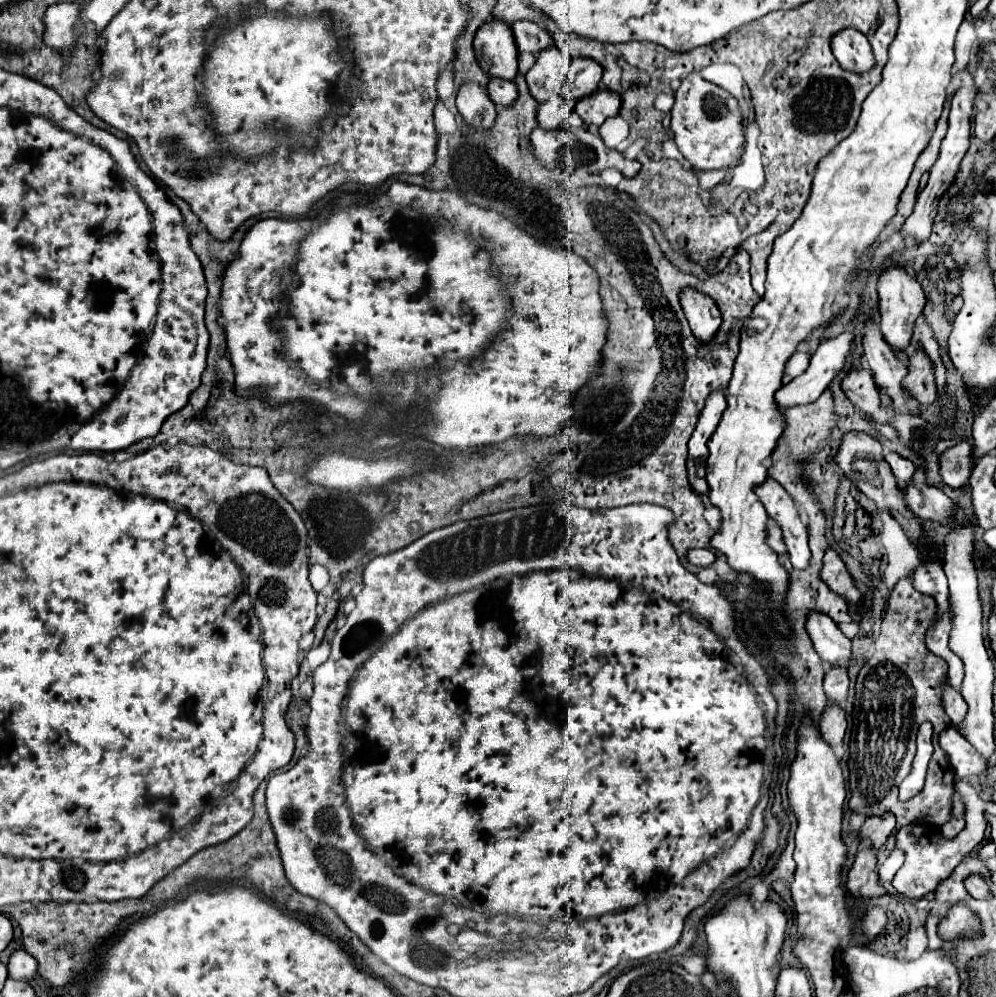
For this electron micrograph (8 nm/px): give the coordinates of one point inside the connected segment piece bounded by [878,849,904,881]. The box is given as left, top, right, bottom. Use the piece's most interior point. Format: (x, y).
(888, 869)

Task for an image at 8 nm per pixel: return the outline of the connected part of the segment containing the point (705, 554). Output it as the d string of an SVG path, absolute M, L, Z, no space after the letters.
M692 549L688 553L688 561L698 567L710 567L716 561L716 555L710 549Z

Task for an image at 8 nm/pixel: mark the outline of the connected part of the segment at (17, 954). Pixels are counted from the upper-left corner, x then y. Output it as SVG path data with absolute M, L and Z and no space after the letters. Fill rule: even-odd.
M18 949L12 953L10 963L8 963L8 973L16 981L30 981L36 977L38 971L38 961L28 955L24 949Z

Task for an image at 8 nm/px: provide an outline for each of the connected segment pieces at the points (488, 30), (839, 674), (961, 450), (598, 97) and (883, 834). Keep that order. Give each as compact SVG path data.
M498 19L484 23L476 33L474 51L486 75L514 81L518 73L518 49L510 25Z
M830 667L824 677L824 691L830 703L844 703L848 695L848 673L844 667Z
M960 439L958 445L942 453L942 467L940 475L944 483L952 489L962 489L968 485L968 479L974 469L972 445L966 439Z
M598 91L588 101L574 105L574 111L582 117L586 125L602 125L608 117L616 117L620 111L620 97L610 91Z
M886 813L884 817L868 817L868 821L860 829L860 837L868 839L870 845L878 849L884 845L894 827L896 827L896 817L892 813Z

